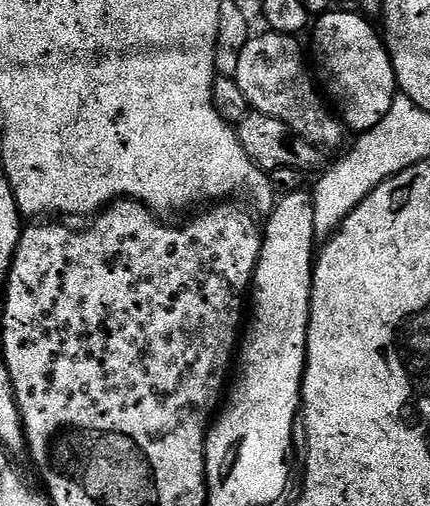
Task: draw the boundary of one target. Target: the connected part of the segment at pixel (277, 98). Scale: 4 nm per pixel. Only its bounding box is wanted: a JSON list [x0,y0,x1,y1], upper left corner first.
[235,30,345,150]

